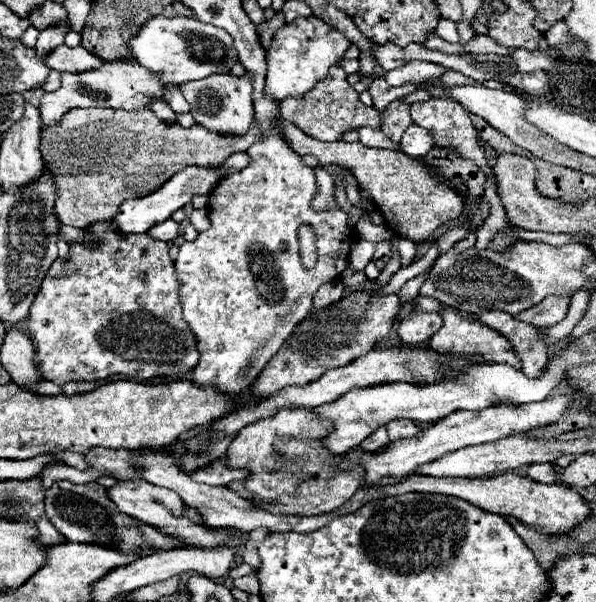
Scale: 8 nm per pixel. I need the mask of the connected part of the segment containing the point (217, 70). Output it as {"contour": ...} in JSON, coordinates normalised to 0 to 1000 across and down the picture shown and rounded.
{"contour":[[[257,27],[213,66],[213,76],[237,110],[263,123],[280,140],[307,140],[354,123],[378,123],[388,116],[388,106],[398,103],[388,60],[374,47],[314,27]]]}

